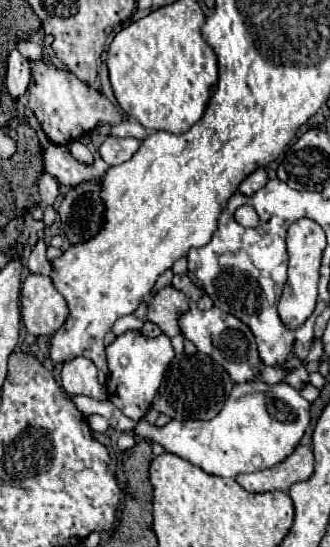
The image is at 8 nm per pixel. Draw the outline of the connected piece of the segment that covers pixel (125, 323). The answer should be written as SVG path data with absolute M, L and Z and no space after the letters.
M128 314L128 316L122 316L122 318L118 318L118 320L114 322L112 332L114 332L116 336L120 336L124 330L140 330L142 324L144 324L144 322L138 320L134 314Z

